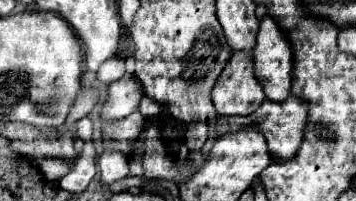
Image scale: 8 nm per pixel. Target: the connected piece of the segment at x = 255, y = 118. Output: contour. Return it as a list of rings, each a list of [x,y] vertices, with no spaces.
[[[293,95],[285,103],[263,101],[263,105],[247,117],[263,133],[273,161],[287,161],[295,155],[303,141],[303,127],[307,117],[307,103]]]

